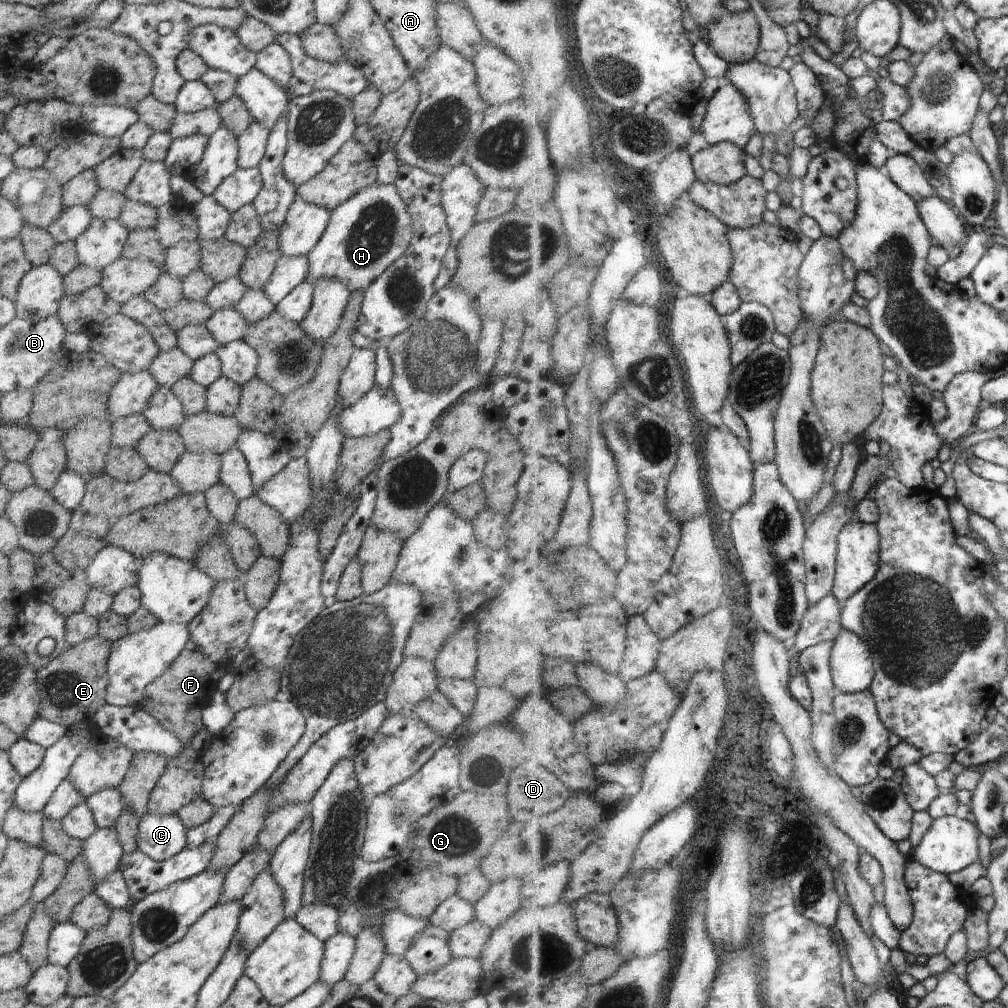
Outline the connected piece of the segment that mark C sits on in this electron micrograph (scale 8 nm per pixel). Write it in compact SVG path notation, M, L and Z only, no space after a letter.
M146 813L139 819L137 850L163 861L188 847L187 828L177 814Z

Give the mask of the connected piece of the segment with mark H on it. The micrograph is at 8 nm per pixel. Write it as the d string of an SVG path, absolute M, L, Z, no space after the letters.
M370 184L332 210L318 244L307 254L305 280L336 278L353 293L365 290L398 258L406 254L412 238L412 219L395 185Z

